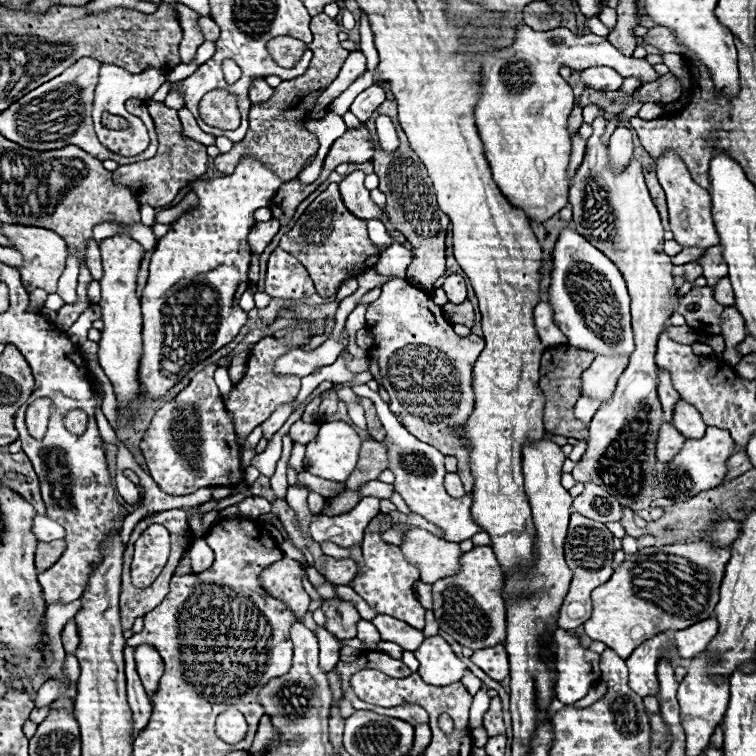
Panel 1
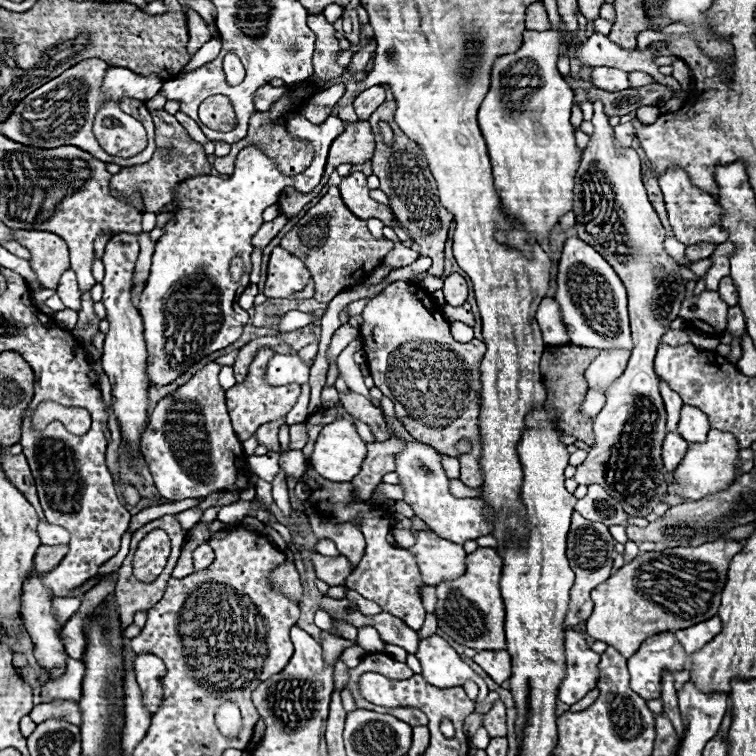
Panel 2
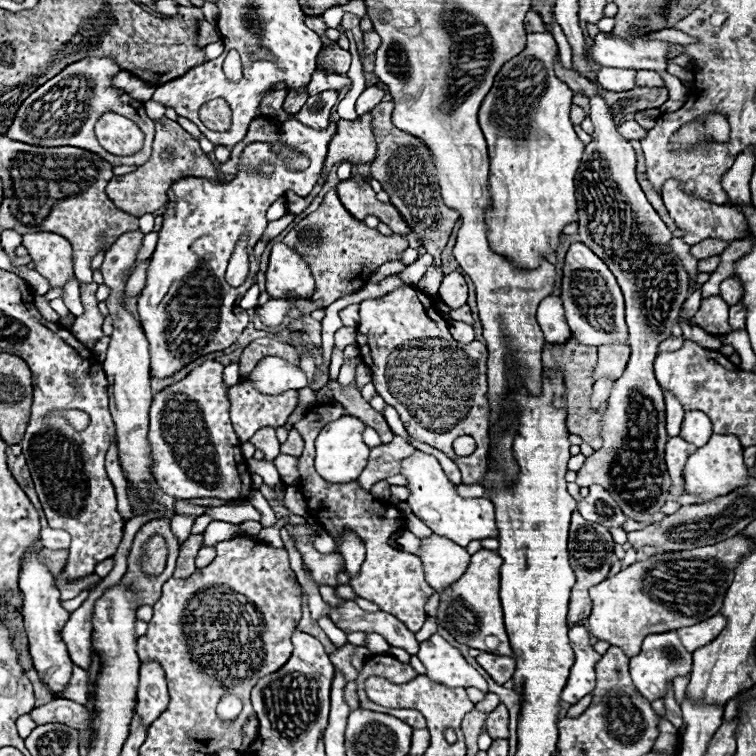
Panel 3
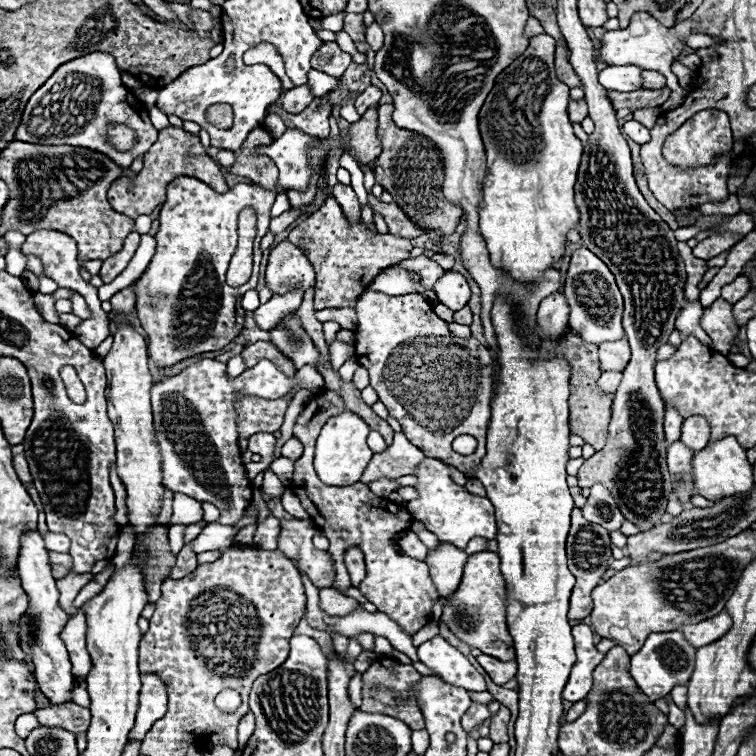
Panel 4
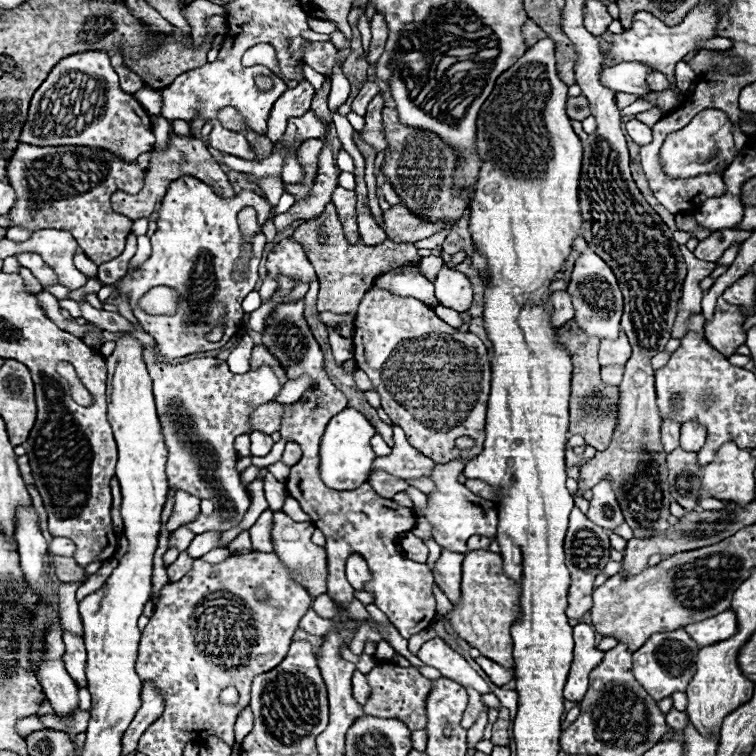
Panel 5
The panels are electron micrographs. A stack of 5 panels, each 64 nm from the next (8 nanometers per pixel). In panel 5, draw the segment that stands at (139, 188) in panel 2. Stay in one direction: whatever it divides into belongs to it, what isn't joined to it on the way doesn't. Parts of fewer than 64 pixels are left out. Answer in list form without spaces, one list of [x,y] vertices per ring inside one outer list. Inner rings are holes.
[[[172,134],[172,138],[168,140],[168,146],[166,146],[164,152],[156,152],[156,150],[152,152],[152,160],[150,160],[150,164],[148,164],[148,168],[146,168],[144,188],[142,188],[138,194],[134,194],[134,196],[128,196],[126,192],[120,192],[120,190],[118,190],[118,192],[112,196],[112,208],[114,208],[116,212],[120,212],[120,214],[132,218],[132,220],[148,218],[148,216],[154,212],[156,204],[164,198],[168,184],[170,184],[172,180],[178,180],[178,178],[184,176],[184,174],[190,174],[190,176],[200,178],[202,182],[206,182],[208,186],[212,186],[214,192],[216,192],[218,196],[222,196],[222,198],[232,198],[232,196],[236,196],[236,192],[234,192],[232,184],[228,182],[226,174],[222,172],[220,164],[210,156],[210,152],[208,152],[208,148],[206,148],[206,144],[204,144],[202,140],[196,140],[196,138],[182,138],[182,136]]]

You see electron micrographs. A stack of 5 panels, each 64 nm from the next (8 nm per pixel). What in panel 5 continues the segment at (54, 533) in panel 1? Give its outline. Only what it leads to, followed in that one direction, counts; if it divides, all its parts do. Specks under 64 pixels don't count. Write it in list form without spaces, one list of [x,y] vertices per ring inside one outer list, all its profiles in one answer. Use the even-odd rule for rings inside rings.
[[[54,538],[50,544],[50,554],[54,556],[68,556],[72,558],[76,552],[76,546],[68,538]]]

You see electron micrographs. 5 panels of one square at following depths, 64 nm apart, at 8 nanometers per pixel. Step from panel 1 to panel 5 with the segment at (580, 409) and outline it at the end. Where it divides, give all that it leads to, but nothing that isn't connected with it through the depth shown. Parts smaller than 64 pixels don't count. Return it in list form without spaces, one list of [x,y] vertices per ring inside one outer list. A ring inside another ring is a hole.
[[[602,366],[602,380],[610,386],[618,386],[620,378],[624,374],[624,366]]]

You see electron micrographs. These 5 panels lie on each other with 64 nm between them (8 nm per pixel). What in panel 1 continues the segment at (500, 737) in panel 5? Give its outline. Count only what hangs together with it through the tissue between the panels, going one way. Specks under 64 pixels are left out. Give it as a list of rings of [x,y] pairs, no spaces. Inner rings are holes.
[[[492,698],[490,702],[490,710],[484,714],[484,728],[490,736],[498,736],[498,734],[506,734],[504,728],[504,716],[502,716],[502,706],[500,706],[500,698]]]

